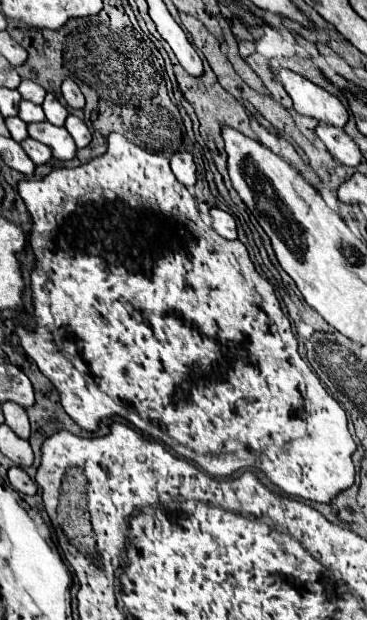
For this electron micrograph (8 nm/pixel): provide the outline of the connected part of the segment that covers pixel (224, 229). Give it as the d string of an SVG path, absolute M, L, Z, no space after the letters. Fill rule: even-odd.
M211 208L211 216L213 216L213 230L227 238L227 240L235 240L237 238L237 224L233 220L231 214L219 210L219 208Z

